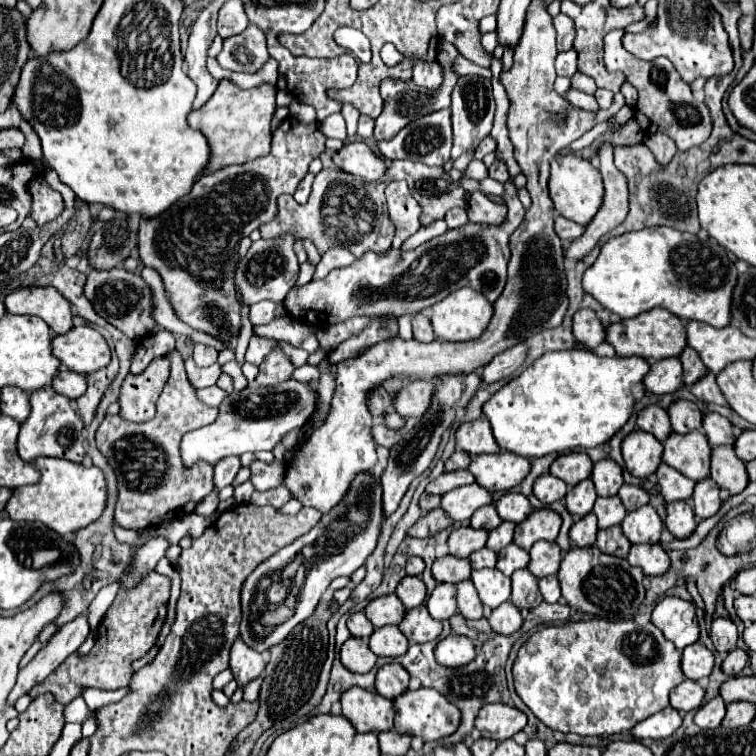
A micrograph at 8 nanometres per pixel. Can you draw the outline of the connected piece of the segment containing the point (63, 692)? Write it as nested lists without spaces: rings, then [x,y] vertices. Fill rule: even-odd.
[[[149,571],[135,587],[119,589],[113,605],[109,607],[107,615],[103,617],[97,633],[97,643],[89,655],[77,655],[65,659],[43,683],[35,685],[29,695],[37,697],[41,693],[53,693],[53,697],[67,705],[75,697],[81,697],[83,689],[121,689],[127,687],[133,675],[131,663],[145,657],[151,647],[157,643],[159,631],[163,627],[163,619],[167,615],[167,599],[169,599],[171,581],[163,579],[157,571]]]

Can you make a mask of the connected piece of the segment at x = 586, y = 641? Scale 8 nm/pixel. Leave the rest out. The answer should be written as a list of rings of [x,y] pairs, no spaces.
[[[605,619],[573,621],[569,625],[551,625],[533,633],[517,653],[513,663],[515,691],[533,715],[547,727],[561,733],[577,735],[615,735],[623,729],[633,729],[639,721],[653,713],[663,711],[669,705],[669,693],[683,679],[681,651],[665,639],[665,635],[653,625],[637,625],[635,621],[611,623]]]

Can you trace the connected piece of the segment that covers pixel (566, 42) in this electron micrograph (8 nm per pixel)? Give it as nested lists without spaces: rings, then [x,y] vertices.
[[[559,13],[557,17],[553,17],[553,25],[555,25],[555,31],[557,31],[557,49],[567,49],[567,47],[573,47],[573,23],[571,19],[567,19],[567,15]]]

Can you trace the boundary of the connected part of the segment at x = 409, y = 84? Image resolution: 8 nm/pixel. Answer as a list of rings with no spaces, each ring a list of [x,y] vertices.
[[[447,41],[439,43],[437,61],[445,67],[445,83],[439,91],[423,91],[423,87],[415,87],[413,81],[401,81],[401,79],[385,79],[381,83],[381,97],[385,101],[385,107],[383,107],[383,113],[375,119],[375,141],[387,141],[387,139],[395,137],[397,131],[401,131],[405,125],[409,125],[417,117],[429,115],[439,109],[449,109],[451,87],[455,87],[455,79],[457,79],[457,75],[451,71],[451,61],[457,57],[457,53],[459,51],[451,43],[447,43]]]

